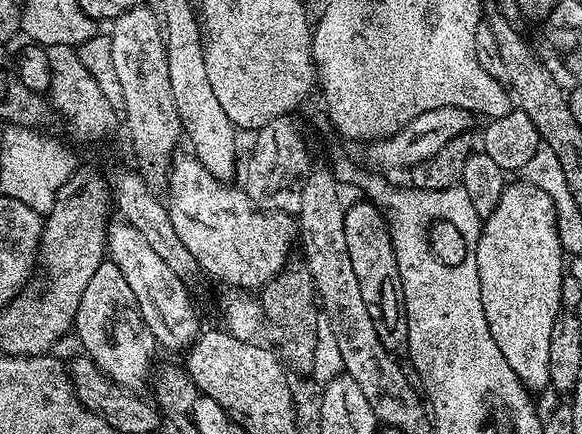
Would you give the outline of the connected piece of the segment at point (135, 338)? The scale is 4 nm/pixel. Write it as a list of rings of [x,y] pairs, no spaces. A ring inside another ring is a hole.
[[[103,259],[93,278],[89,278],[89,286],[85,286],[85,294],[81,294],[81,306],[77,306],[73,332],[83,343],[82,351],[113,383],[132,390],[139,390],[146,380],[148,383],[153,372],[151,355],[157,351],[157,345],[141,318],[129,282],[125,282],[121,270],[111,259]]]

